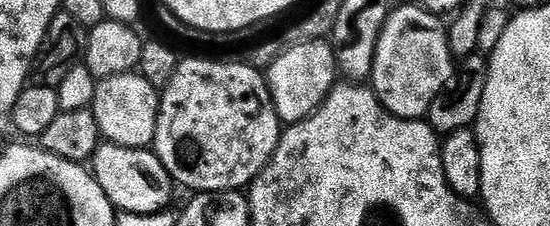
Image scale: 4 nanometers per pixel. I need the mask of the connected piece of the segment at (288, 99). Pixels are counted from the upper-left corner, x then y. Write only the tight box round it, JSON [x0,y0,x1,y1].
[264,40,340,124]

